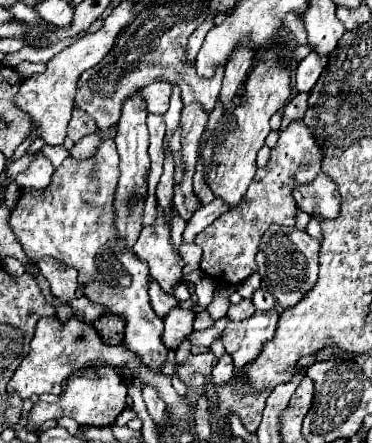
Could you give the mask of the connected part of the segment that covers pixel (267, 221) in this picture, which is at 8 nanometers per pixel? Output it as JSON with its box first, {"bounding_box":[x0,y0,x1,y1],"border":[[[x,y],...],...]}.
{"bounding_box":[195,121,323,285],"border":[[[293,121],[285,131],[281,131],[277,145],[271,149],[267,165],[257,169],[243,201],[197,235],[195,243],[203,249],[201,269],[215,281],[229,285],[239,285],[243,279],[253,275],[257,271],[255,255],[259,251],[259,237],[271,223],[295,225],[295,199],[291,191],[293,187],[315,179],[315,175],[321,171],[321,159],[323,153],[303,121]]]}

